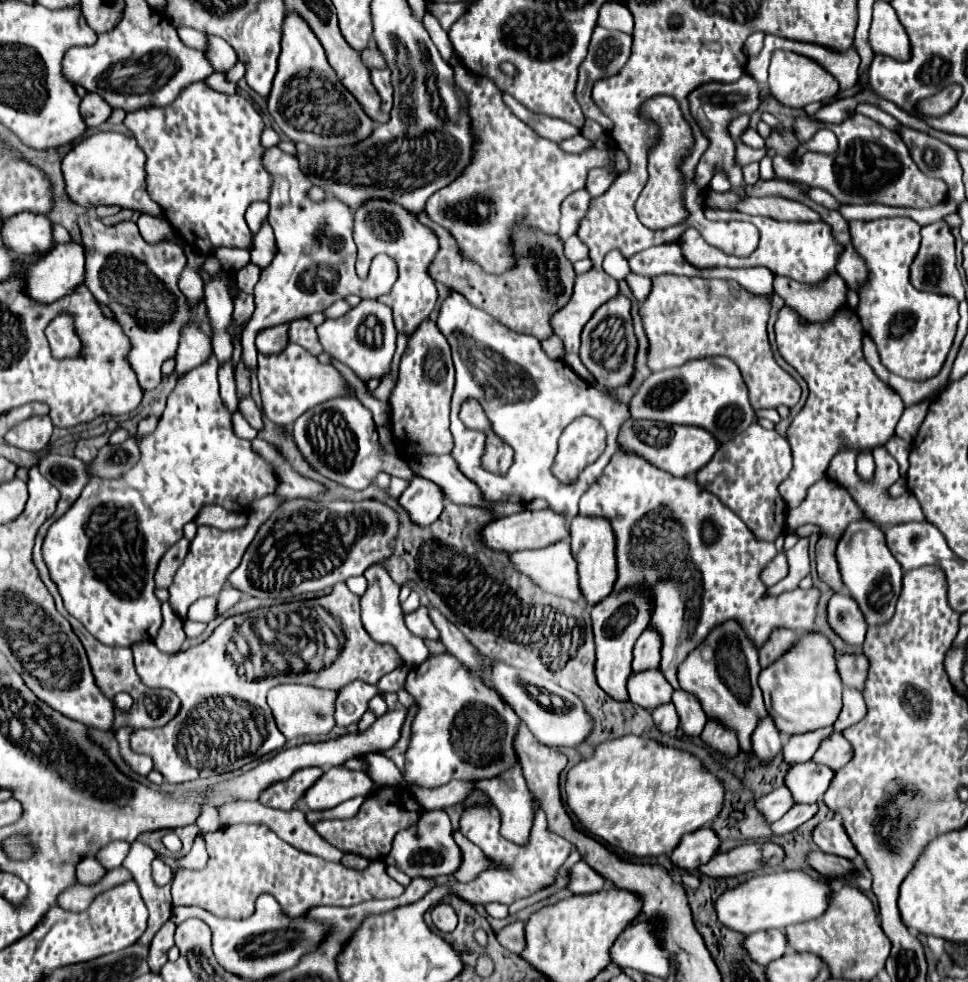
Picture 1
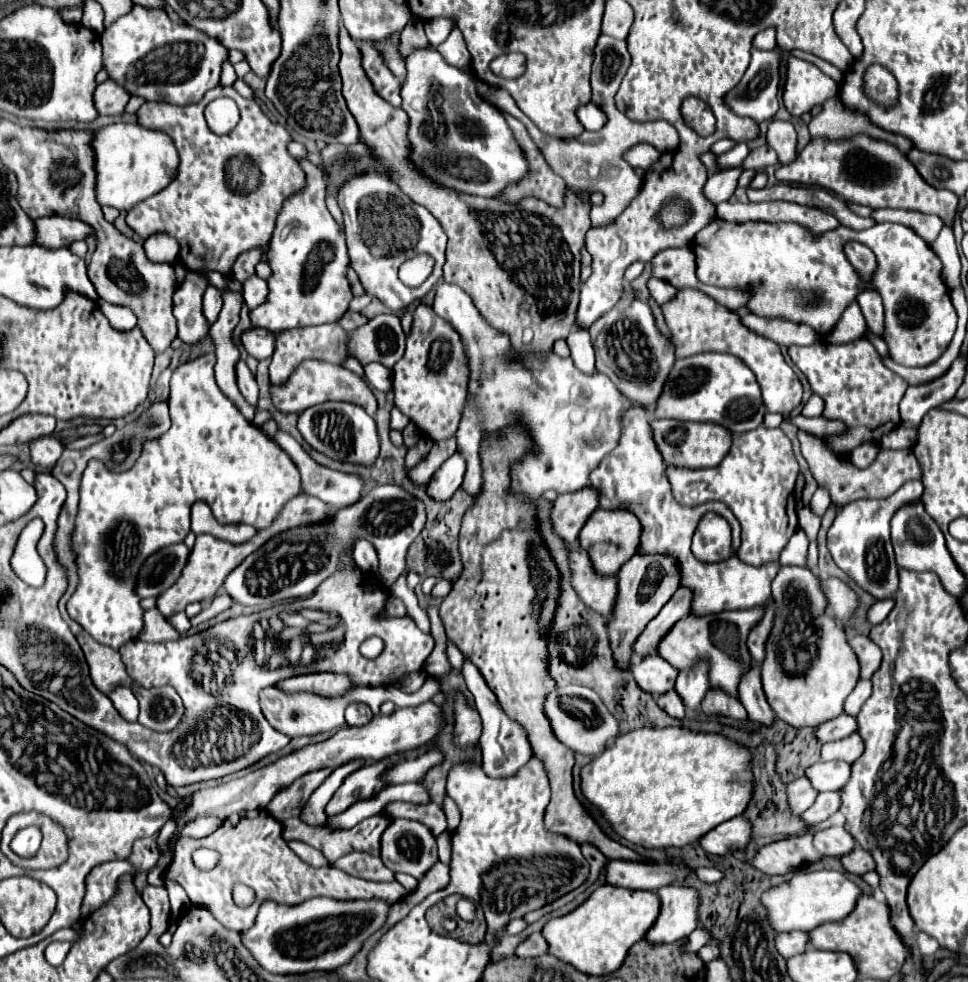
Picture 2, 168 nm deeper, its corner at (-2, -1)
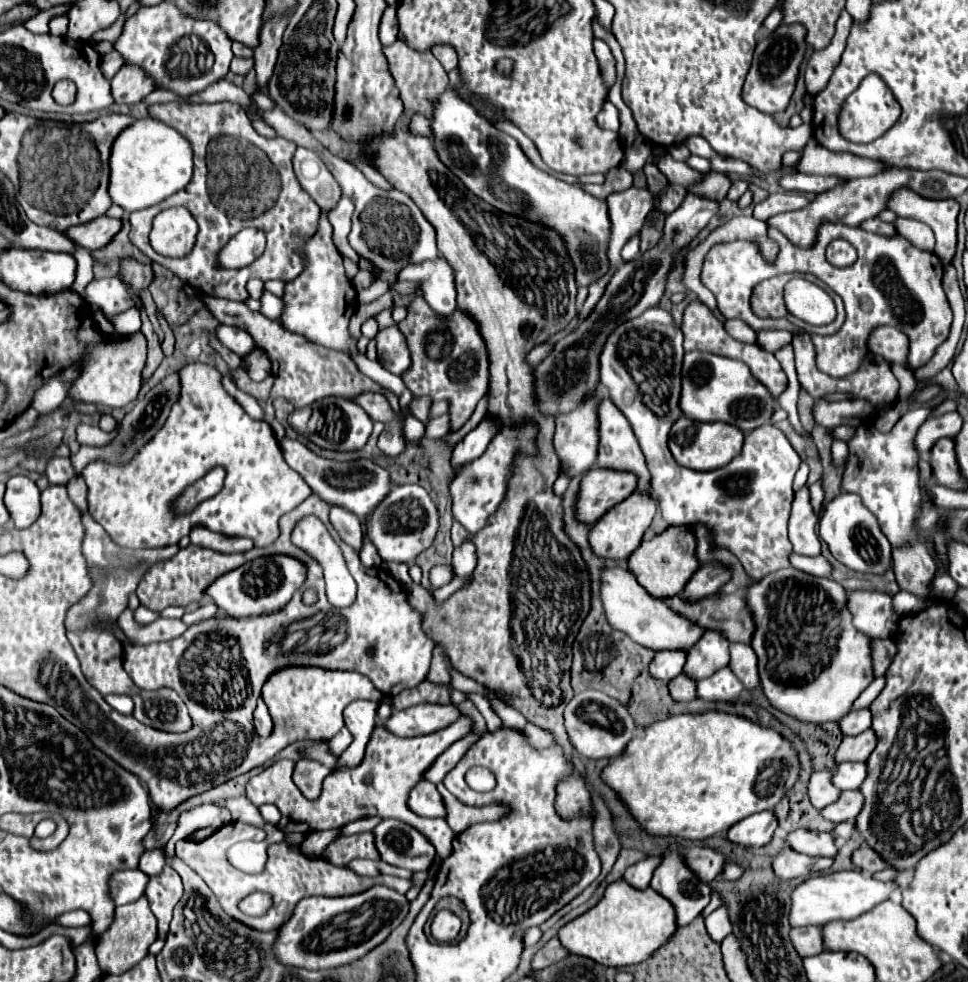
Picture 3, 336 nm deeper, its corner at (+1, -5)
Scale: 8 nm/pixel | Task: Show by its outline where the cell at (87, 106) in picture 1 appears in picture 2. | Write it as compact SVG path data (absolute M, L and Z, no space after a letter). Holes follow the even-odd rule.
M113 81L101 83L93 93L93 103L99 115L121 115L127 101L129 95L125 93L125 89L121 89Z

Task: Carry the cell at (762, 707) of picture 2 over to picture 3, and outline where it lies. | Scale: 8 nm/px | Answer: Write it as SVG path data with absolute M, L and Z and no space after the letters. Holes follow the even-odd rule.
M730 645L730 669L742 681L744 689L756 689L760 685L758 667L756 667L756 653L750 645Z

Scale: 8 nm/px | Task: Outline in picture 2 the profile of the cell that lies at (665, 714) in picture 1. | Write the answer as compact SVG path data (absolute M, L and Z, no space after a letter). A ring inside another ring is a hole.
M673 689L667 691L665 695L661 695L657 699L657 705L661 705L661 709L665 709L665 713L669 713L669 717L679 717L679 719L685 717L685 707Z

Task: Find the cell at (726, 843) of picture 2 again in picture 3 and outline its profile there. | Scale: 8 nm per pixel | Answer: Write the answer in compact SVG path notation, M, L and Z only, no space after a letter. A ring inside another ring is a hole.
M772 811L754 813L728 831L728 839L744 847L764 847L772 841L772 835L778 827L778 821Z

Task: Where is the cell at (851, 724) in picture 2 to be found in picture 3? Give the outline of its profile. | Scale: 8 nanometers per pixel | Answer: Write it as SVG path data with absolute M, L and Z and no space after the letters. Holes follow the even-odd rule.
M852 709L848 715L840 719L840 729L844 735L858 735L866 731L870 725L872 725L870 709L858 709L858 711Z

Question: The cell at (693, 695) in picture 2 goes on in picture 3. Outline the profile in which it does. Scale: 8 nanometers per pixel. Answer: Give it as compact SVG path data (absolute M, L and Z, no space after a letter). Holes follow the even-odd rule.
M712 629L706 631L696 641L696 645L688 651L688 661L684 665L684 673L690 675L692 679L700 681L700 679L710 677L718 669L726 667L730 661L728 645L730 645L730 641L726 641L726 637L722 637L722 633L712 631Z

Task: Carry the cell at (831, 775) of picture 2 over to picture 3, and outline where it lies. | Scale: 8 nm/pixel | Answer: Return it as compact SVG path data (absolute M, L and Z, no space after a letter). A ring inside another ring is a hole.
M846 761L846 763L838 763L838 769L836 769L832 781L842 791L844 789L860 789L860 785L866 779L866 775L868 775L866 763Z

